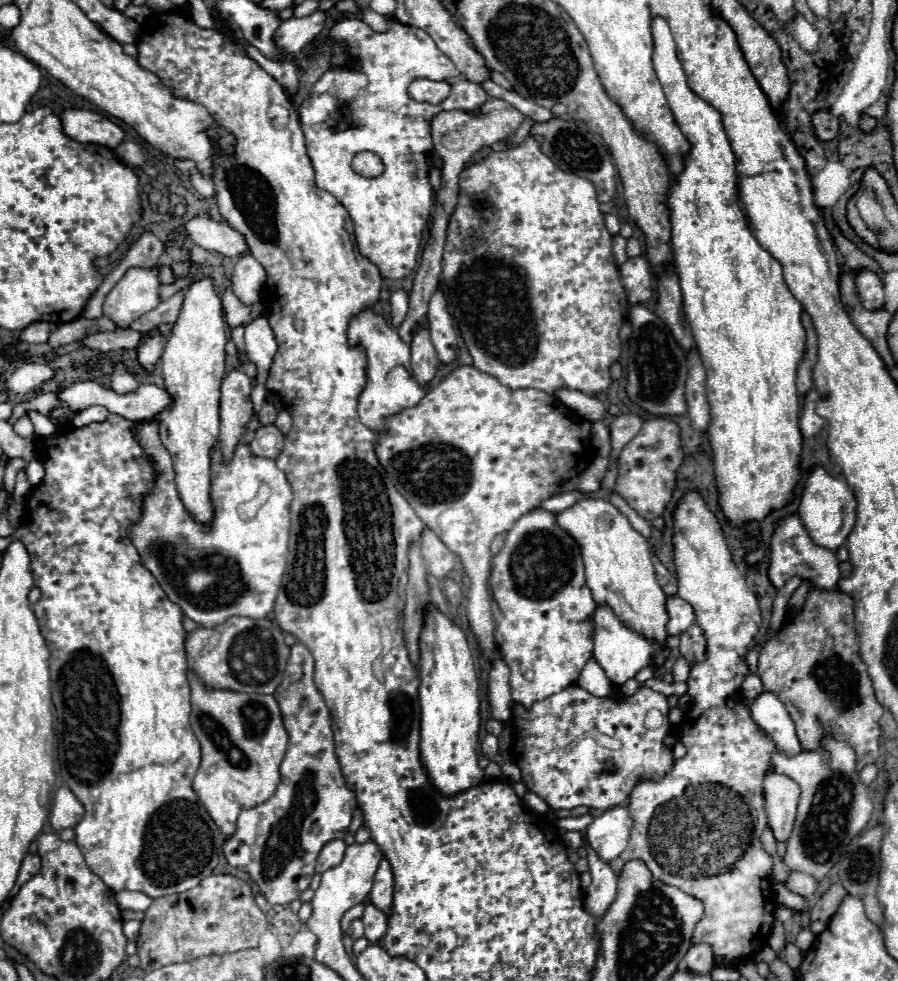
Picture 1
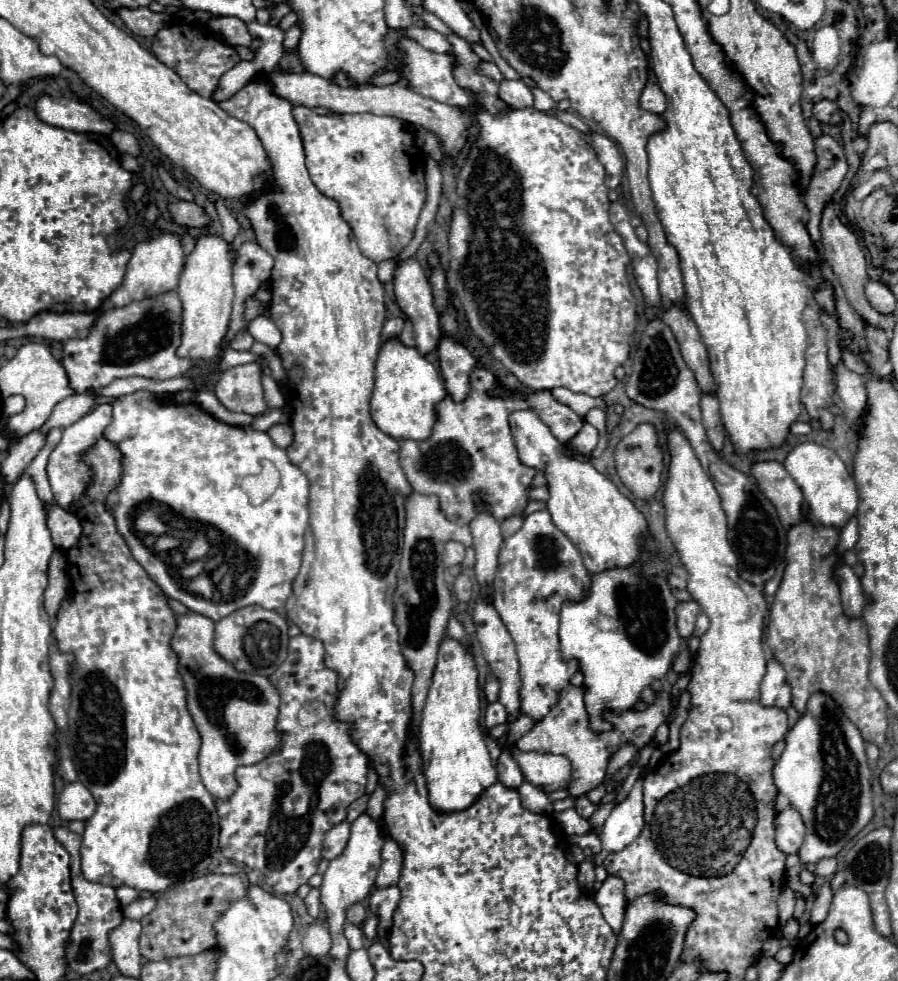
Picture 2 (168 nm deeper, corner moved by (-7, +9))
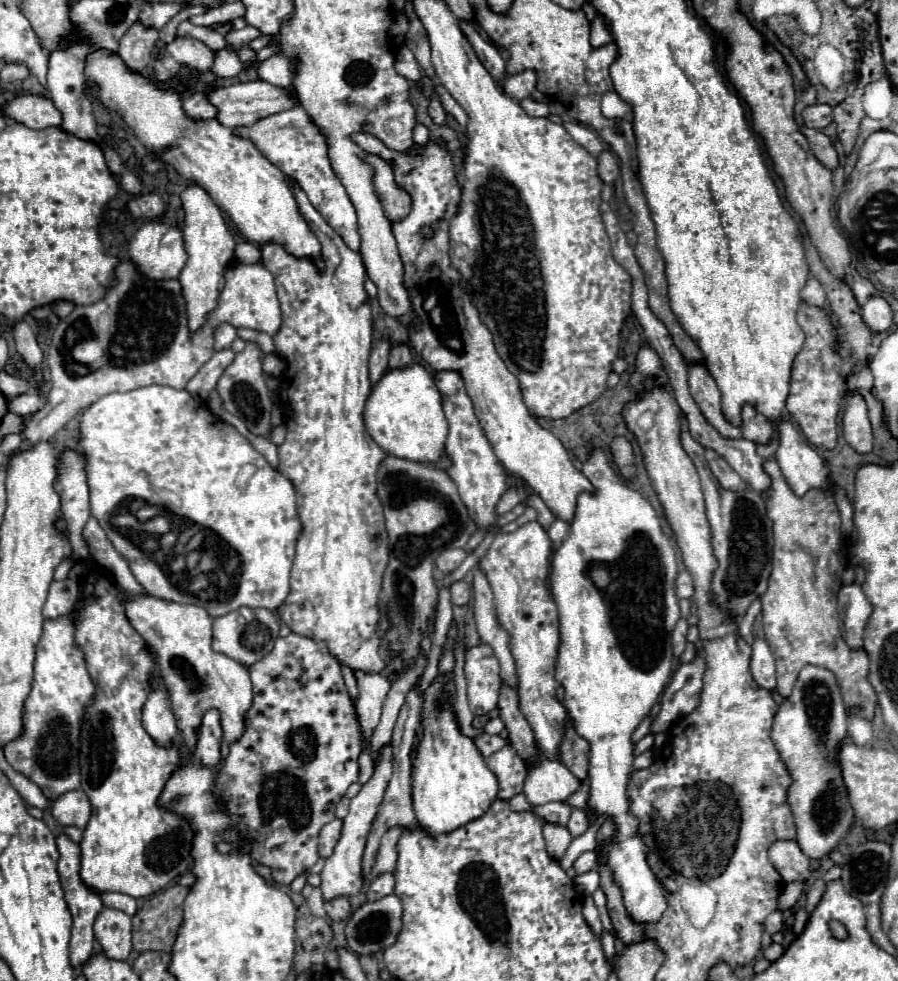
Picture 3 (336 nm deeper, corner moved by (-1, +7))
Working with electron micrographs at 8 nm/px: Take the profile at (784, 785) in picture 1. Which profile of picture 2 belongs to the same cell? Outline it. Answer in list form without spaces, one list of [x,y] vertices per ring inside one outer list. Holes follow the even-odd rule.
[[[790,805],[778,813],[776,819],[776,847],[784,855],[796,855],[804,841],[804,821]]]

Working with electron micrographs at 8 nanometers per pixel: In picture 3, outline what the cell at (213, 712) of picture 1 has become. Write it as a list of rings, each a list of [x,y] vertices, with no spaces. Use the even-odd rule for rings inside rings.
[[[130,595],[130,599],[126,601],[126,617],[156,655],[162,683],[170,695],[172,713],[178,721],[178,731],[182,733],[182,741],[190,755],[194,755],[196,751],[204,713],[208,709],[220,711],[224,733],[220,745],[220,769],[226,761],[230,745],[236,743],[246,731],[246,717],[254,701],[248,669],[242,663],[212,651],[212,617],[198,605],[168,603],[152,595]]]

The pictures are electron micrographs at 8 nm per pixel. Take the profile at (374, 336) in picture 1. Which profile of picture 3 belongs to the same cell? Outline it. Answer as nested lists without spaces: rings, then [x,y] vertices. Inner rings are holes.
[[[412,363],[404,369],[384,371],[382,379],[372,387],[366,399],[364,423],[370,437],[388,455],[418,463],[438,461],[448,435],[448,423],[442,411],[442,395],[434,385],[430,371],[420,363]]]

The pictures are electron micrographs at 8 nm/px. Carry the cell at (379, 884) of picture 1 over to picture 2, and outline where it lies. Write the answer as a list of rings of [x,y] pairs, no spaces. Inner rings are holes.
[[[386,839],[382,847],[382,867],[376,877],[376,887],[390,887],[396,885],[400,879],[402,869],[402,849],[394,839]]]

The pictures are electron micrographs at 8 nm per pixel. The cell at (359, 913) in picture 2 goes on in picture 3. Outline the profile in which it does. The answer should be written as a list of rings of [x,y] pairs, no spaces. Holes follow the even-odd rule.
[[[338,897],[338,899],[332,899],[332,901],[326,901],[324,903],[324,909],[328,913],[328,917],[332,921],[344,921],[350,917],[352,913],[352,907],[350,907],[350,901],[346,897]]]

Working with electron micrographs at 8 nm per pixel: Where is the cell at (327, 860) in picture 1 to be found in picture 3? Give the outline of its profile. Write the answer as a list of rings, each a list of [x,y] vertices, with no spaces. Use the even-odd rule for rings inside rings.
[[[334,819],[330,821],[328,825],[322,827],[320,831],[320,843],[318,843],[318,853],[320,857],[330,857],[338,839],[340,839],[340,831],[342,831],[342,821],[340,819]]]

